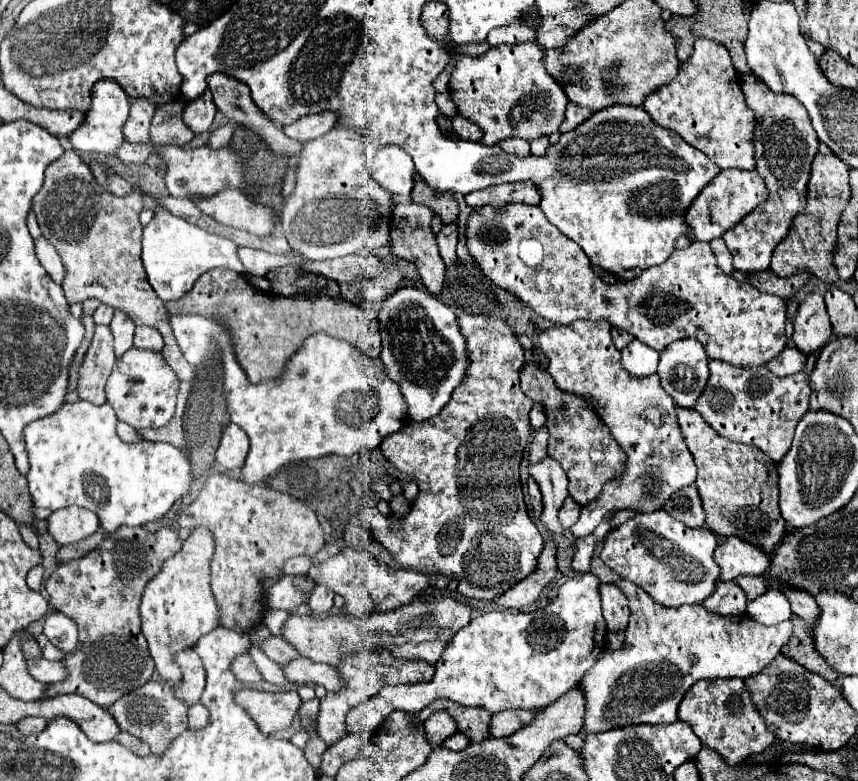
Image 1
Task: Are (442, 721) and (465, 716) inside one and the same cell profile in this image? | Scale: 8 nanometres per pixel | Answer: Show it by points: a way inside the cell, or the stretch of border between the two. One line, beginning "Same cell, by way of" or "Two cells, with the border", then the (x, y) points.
Two cells, with the border (423, 722), (432, 713), (446, 710), (456, 720), (458, 731)

